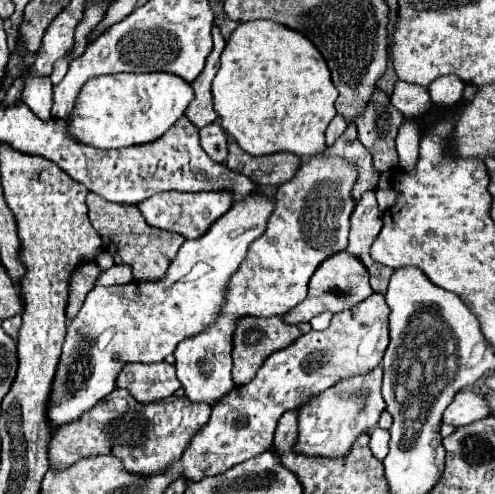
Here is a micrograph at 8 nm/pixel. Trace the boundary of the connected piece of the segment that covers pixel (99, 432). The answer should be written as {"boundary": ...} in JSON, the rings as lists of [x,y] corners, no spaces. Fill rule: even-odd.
{"boundary":[[[116,388],[104,402],[98,402],[88,414],[82,414],[76,422],[58,426],[48,442],[50,468],[62,470],[76,464],[82,458],[112,454],[120,458],[124,470],[140,476],[164,474],[172,462],[182,458],[182,450],[196,436],[196,430],[208,422],[210,406],[188,402],[188,398],[170,396],[160,402],[140,404],[128,390]]]}

